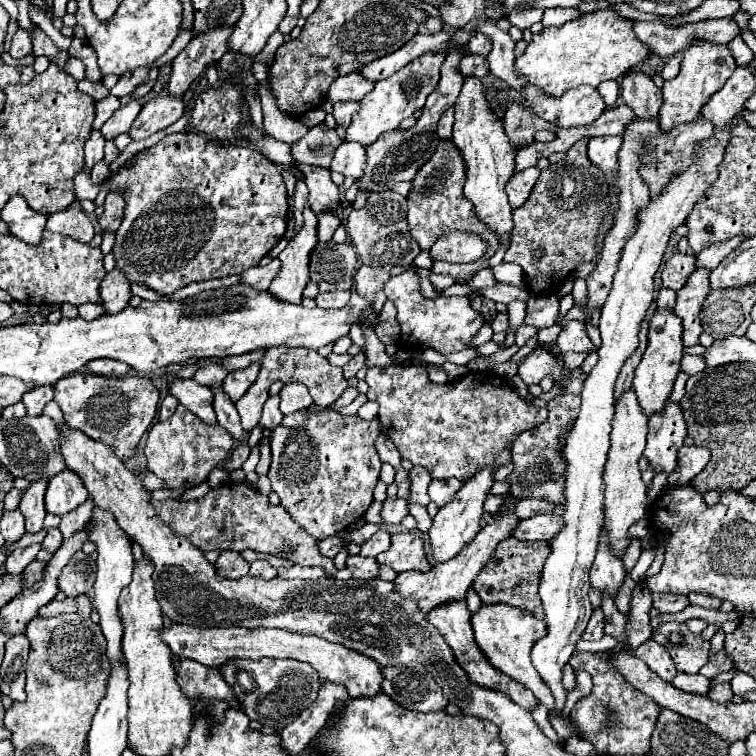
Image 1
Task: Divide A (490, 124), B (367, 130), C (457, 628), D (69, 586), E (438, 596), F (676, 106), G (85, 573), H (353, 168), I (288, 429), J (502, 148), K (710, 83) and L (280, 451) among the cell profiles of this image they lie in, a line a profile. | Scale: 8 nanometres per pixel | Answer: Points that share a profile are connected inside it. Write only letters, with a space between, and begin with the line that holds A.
A J
B
C
D G
E
F K
H
I L

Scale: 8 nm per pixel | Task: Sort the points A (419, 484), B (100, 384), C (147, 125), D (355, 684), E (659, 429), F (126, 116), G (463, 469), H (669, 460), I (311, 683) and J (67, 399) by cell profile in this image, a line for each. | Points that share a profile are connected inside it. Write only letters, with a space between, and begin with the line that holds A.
A
B J
C
D
E H
F
G
I

